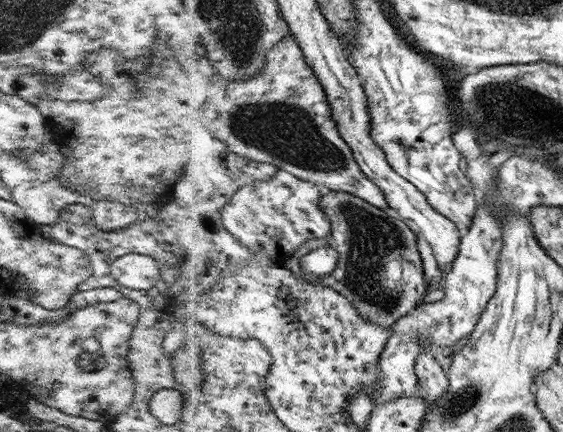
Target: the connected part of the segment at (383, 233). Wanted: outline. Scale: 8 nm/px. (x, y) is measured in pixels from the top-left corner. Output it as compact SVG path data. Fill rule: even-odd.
M331 190L322 197L320 205L334 222L334 233L326 239L328 246L340 252L337 268L325 278L309 274L303 268L302 258L310 252L303 250L298 250L295 258L288 258L287 268L309 282L335 287L355 303L364 318L394 328L403 317L421 306L429 286L417 229L400 215L350 192Z

